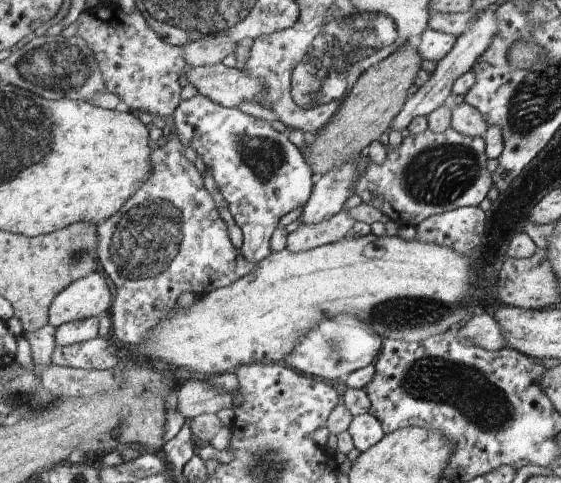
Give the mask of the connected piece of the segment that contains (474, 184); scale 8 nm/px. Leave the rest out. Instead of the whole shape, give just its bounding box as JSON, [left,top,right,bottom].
[355,127,495,227]

